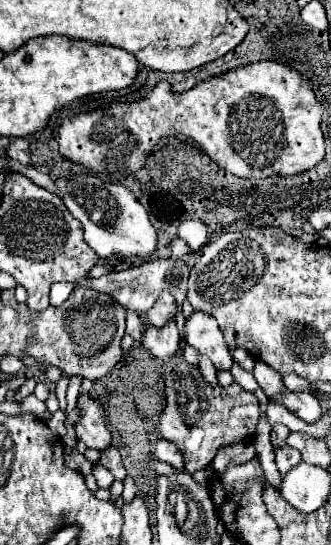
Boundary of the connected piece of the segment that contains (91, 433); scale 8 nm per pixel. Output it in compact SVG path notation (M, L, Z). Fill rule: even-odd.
M81 392L79 398L77 398L77 408L81 410L81 416L79 420L73 424L75 426L75 432L77 432L77 438L83 440L87 444L87 448L105 448L111 444L111 432L105 424L105 410L103 410L103 402L99 398L93 398L89 392Z

